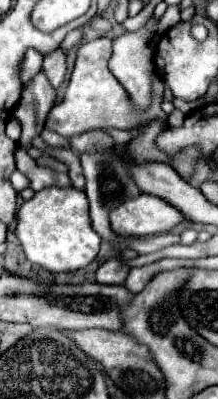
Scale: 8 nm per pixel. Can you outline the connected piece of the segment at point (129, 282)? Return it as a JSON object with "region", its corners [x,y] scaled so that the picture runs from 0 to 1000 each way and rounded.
{"region":[[[748,649],[748,654],[716,654],[651,669],[606,669],[573,702],[573,719],[601,734],[638,734],[716,687],[739,684],[739,679],[775,679],[775,674],[812,674],[830,664],[858,664],[858,654],[839,654],[839,649]]]}

